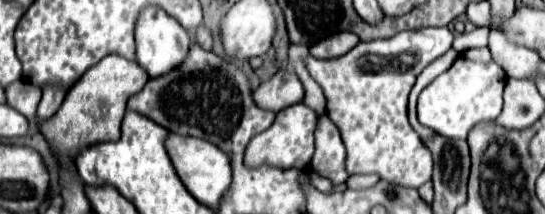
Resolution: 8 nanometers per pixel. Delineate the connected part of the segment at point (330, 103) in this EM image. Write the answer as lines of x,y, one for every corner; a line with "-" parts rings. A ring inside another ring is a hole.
449,28
405,30
387,40
359,42
341,58
325,62
313,56
307,58
309,74
325,90
327,114
347,146
349,174
379,174
387,182
416,189
431,180
431,152
421,144
407,120
407,96
415,84
413,78
421,74
421,66
445,54
454,38
-
403,54
405,58
401,58
-
401,60
409,60
413,66
401,66

